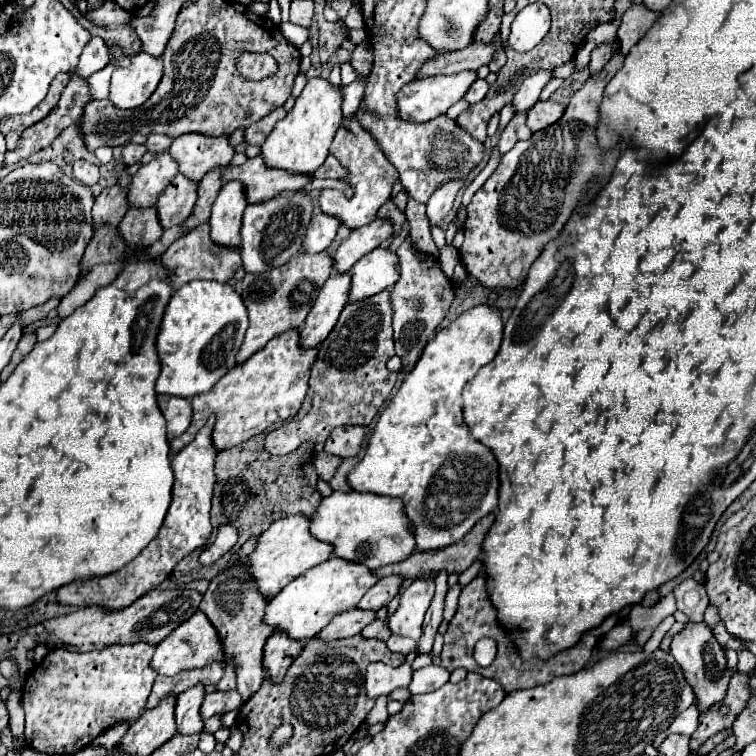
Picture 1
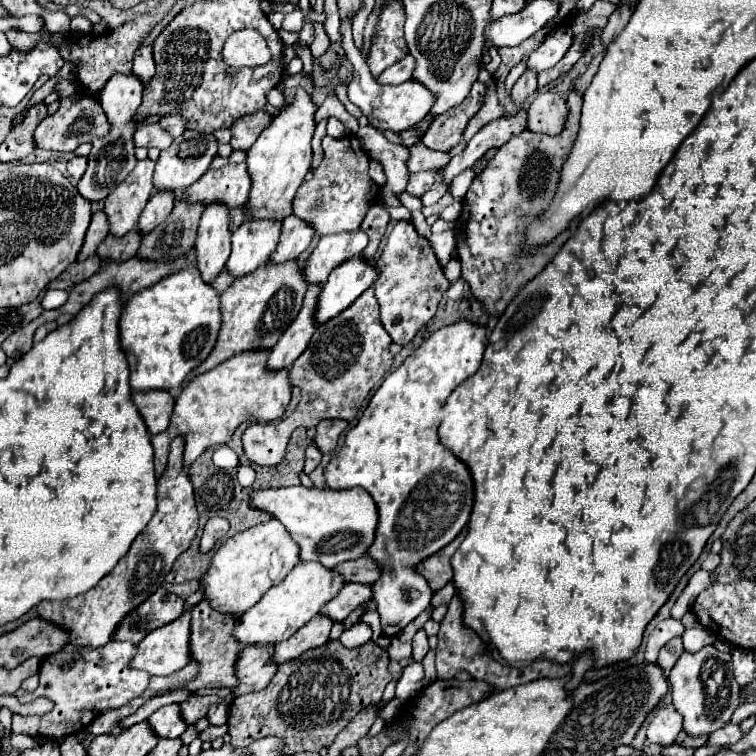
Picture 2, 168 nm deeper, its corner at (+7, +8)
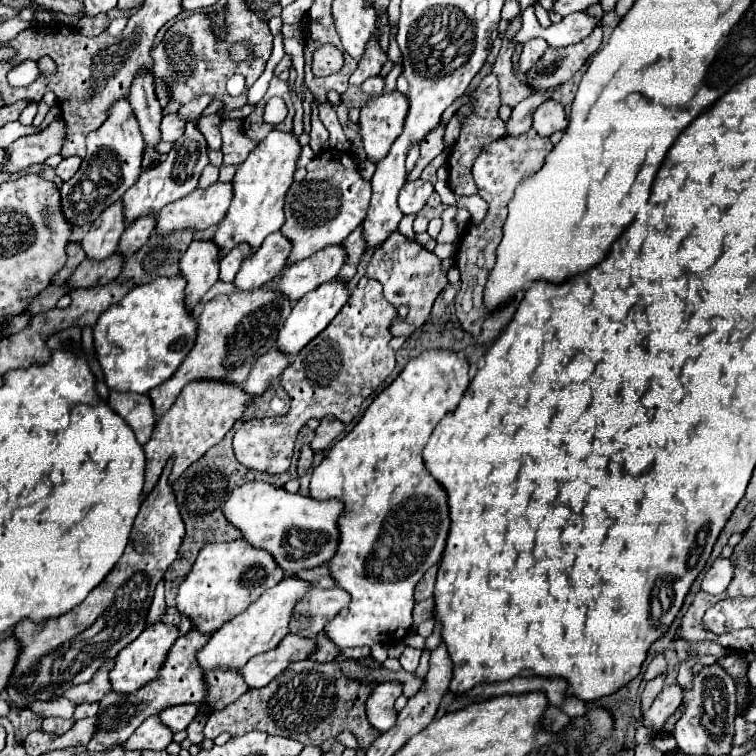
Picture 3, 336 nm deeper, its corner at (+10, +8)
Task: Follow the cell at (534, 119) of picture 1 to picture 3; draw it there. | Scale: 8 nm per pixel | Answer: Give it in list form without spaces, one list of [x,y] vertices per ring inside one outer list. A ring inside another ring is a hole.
[[[546,101],[544,105],[540,105],[534,113],[534,129],[538,135],[542,137],[550,137],[556,131],[566,131],[568,127],[568,117],[564,113],[562,103],[558,101]]]

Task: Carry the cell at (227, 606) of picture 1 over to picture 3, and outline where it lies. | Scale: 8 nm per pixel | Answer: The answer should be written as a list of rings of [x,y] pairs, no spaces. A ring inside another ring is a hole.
[[[192,629],[188,635],[180,635],[178,641],[170,647],[166,661],[162,663],[154,681],[144,685],[140,691],[134,691],[134,693],[122,697],[114,705],[108,705],[106,709],[102,709],[102,713],[98,715],[96,733],[88,743],[88,751],[110,751],[110,749],[122,745],[142,725],[144,719],[158,715],[160,711],[174,707],[174,705],[202,701],[202,693],[206,693],[206,685],[202,685],[202,669],[198,669],[198,663],[194,661],[194,653],[208,639],[210,637],[198,633],[196,629]]]

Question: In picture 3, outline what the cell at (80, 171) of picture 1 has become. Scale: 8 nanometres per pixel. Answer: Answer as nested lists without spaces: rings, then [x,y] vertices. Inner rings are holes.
[[[68,157],[68,159],[62,159],[62,163],[54,169],[56,175],[62,179],[62,181],[68,181],[80,167],[80,157]]]

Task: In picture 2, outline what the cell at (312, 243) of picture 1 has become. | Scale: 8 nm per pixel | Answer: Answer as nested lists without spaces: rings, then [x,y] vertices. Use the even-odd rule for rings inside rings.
[[[289,215],[283,221],[283,229],[281,229],[281,241],[271,257],[273,263],[281,263],[287,259],[297,259],[313,241],[315,237],[315,229],[299,219],[297,215]]]

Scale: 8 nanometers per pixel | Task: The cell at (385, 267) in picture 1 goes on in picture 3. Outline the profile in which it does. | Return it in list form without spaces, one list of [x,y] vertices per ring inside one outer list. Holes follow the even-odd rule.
[[[338,279],[328,281],[326,285],[320,285],[314,293],[306,293],[306,297],[302,297],[302,301],[298,301],[292,307],[290,317],[282,323],[274,347],[284,355],[298,355],[318,333],[322,333],[326,329],[326,325],[336,317],[338,309],[342,309],[342,305],[346,303],[348,295],[350,295],[350,291],[348,291],[346,283],[342,283]]]

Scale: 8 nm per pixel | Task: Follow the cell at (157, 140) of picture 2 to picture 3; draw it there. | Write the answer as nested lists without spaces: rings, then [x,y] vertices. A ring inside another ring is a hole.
[[[178,113],[164,115],[162,119],[162,141],[176,141],[182,137],[186,121]]]

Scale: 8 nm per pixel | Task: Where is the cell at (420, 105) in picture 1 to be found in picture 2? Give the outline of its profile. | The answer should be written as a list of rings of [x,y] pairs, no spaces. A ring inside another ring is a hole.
[[[343,19],[341,21],[341,45],[343,45],[343,51],[347,55],[347,59],[353,63],[355,71],[353,71],[353,79],[349,83],[349,89],[347,89],[347,95],[349,95],[349,101],[355,103],[363,115],[369,119],[369,123],[377,129],[391,129],[391,131],[407,131],[411,129],[413,125],[417,125],[427,113],[429,109],[433,107],[433,91],[425,89],[423,83],[415,81],[415,79],[409,79],[401,85],[381,85],[377,81],[373,81],[367,65],[365,65],[365,59],[361,55],[361,51],[355,47],[353,43],[353,35],[351,35],[351,21],[353,19]]]

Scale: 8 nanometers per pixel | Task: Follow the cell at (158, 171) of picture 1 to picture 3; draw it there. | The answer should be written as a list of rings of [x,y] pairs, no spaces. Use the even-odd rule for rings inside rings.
[[[116,201],[102,213],[102,217],[98,217],[98,221],[94,221],[90,231],[82,239],[80,245],[86,257],[90,261],[104,261],[106,257],[110,257],[116,251],[118,239],[124,229],[126,223],[122,221],[122,203]]]

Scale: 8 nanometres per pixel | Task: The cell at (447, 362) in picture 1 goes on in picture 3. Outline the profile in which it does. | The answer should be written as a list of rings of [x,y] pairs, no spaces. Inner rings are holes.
[[[424,351],[408,361],[404,371],[366,409],[356,427],[328,451],[318,467],[314,467],[310,497],[318,501],[338,499],[344,505],[338,519],[338,549],[326,565],[330,567],[330,577],[334,577],[336,585],[350,595],[350,603],[324,627],[326,637],[340,649],[376,643],[392,645],[396,639],[404,639],[412,627],[414,587],[420,577],[440,561],[450,529],[446,493],[434,479],[430,479],[420,451],[438,421],[458,407],[468,383],[466,359],[460,359],[454,351]],[[382,577],[402,579],[382,581]]]

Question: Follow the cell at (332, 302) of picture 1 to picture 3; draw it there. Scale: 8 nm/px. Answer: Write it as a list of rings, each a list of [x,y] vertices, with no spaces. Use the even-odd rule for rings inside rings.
[[[272,349],[272,351],[266,353],[266,355],[262,355],[262,357],[254,363],[248,379],[246,379],[244,385],[242,385],[244,393],[254,395],[254,397],[256,397],[256,395],[262,395],[262,393],[270,387],[270,383],[272,383],[276,377],[282,375],[282,371],[284,371],[288,365],[290,365],[290,359],[288,359],[288,357],[282,357],[282,353],[278,353],[276,349]]]

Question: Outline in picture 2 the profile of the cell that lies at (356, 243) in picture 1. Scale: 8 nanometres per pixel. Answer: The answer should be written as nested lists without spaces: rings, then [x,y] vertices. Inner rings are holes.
[[[363,229],[343,231],[335,235],[325,235],[317,241],[311,257],[305,263],[305,277],[309,283],[327,281],[329,273],[343,261],[361,255],[367,245],[367,233]]]

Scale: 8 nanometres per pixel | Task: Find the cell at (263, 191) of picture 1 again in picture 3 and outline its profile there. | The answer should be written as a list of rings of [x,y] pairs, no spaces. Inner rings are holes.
[[[216,181],[208,189],[196,189],[190,197],[176,201],[174,205],[166,205],[162,213],[156,215],[156,233],[168,235],[174,231],[194,229],[204,231],[216,225],[230,205],[232,183]]]

